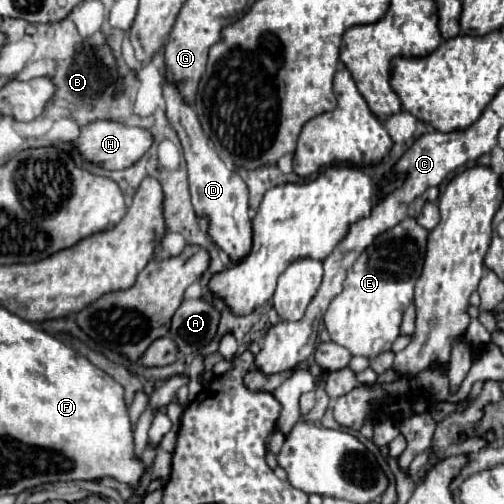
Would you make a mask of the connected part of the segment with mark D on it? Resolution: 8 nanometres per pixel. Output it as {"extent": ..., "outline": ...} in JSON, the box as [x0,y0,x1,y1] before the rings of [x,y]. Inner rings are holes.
{"extent":[164,83,252,261],"outline":[[[164,83],[164,97],[166,97],[166,117],[180,139],[182,153],[186,159],[194,211],[210,219],[212,239],[228,253],[230,259],[238,261],[244,255],[248,255],[252,247],[252,219],[248,215],[248,187],[238,177],[238,173],[230,171],[224,165],[224,161],[218,157],[218,153],[208,145],[208,139],[202,133],[202,127],[194,109],[188,103],[184,103],[180,91],[172,83]]]}

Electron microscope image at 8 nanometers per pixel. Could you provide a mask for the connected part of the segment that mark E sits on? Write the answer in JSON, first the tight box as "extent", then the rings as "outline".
{"extent":[324,217,428,357],"outline":[[[406,217],[396,227],[384,231],[374,243],[358,257],[348,271],[344,291],[336,295],[324,313],[324,325],[330,339],[346,347],[352,355],[376,357],[390,351],[392,343],[400,335],[400,321],[406,307],[414,297],[414,283],[420,277],[424,255],[426,255],[428,231]]]}

